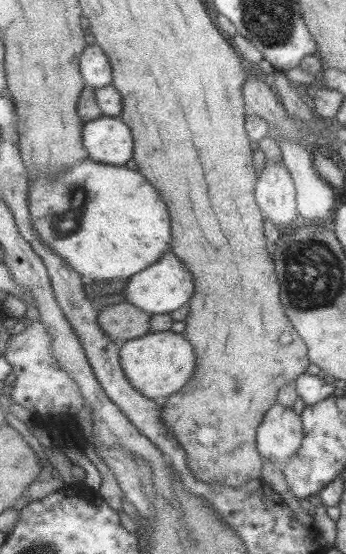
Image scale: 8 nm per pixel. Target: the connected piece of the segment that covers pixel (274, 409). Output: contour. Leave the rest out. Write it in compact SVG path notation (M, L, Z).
M275 403L266 412L257 429L257 450L262 459L281 469L300 449L303 442L303 423L292 407Z

